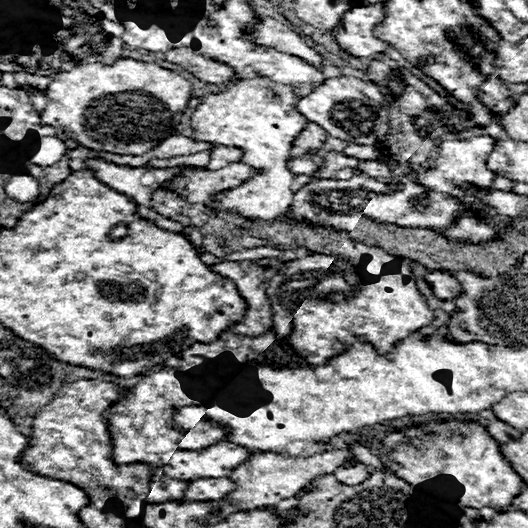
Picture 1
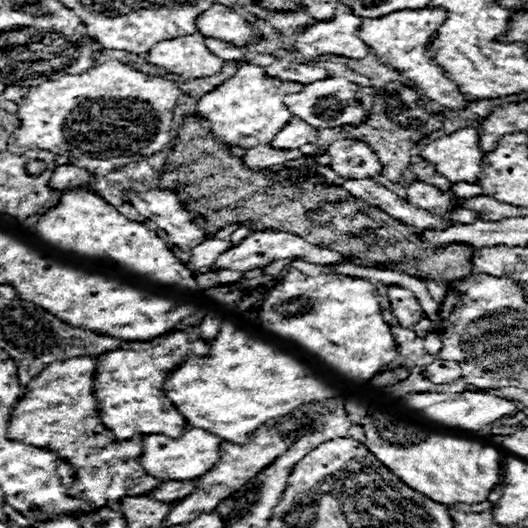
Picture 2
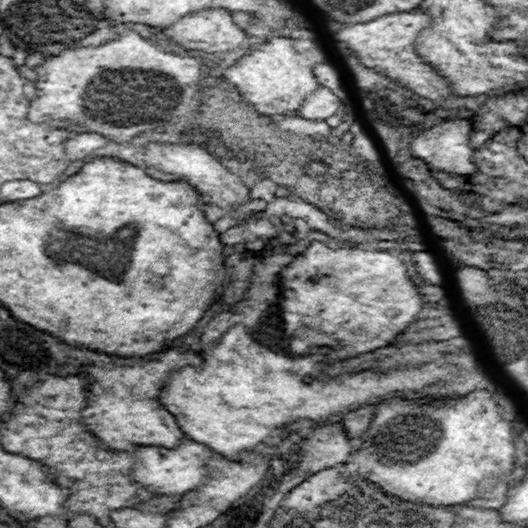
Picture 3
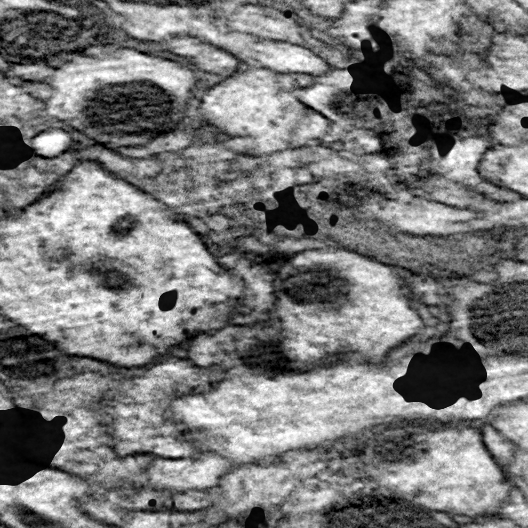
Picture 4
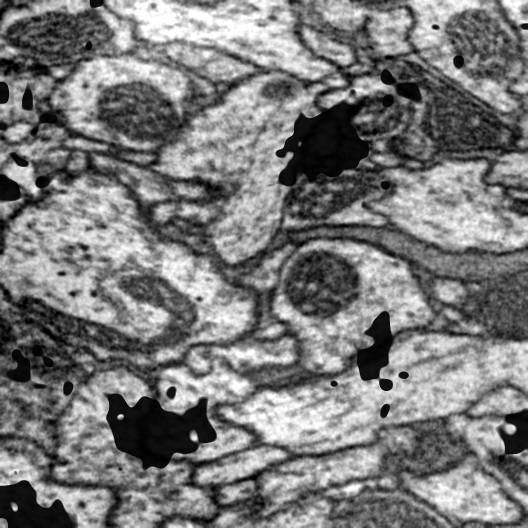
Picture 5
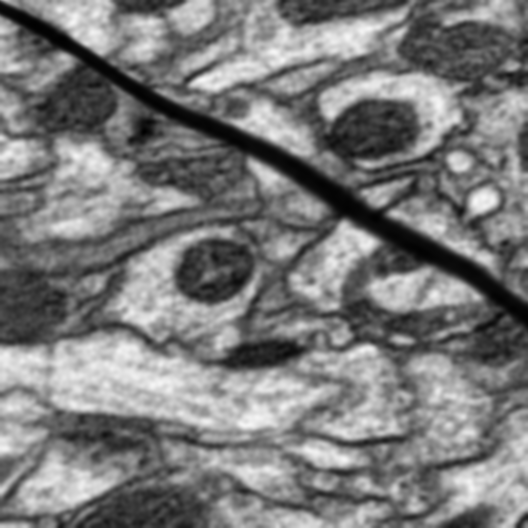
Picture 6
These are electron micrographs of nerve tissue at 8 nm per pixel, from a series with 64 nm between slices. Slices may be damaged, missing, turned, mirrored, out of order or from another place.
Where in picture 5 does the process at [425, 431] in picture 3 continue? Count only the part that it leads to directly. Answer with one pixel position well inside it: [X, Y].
[463, 492]

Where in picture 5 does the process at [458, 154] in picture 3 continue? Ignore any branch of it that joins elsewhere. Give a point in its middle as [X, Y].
[448, 205]

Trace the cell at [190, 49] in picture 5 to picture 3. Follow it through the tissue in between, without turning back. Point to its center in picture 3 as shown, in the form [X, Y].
[207, 32]

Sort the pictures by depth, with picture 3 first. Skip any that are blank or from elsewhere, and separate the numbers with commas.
3, 2, 4, 1, 6, 5

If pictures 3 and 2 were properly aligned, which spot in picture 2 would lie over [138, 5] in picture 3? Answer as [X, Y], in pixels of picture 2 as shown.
[114, 31]

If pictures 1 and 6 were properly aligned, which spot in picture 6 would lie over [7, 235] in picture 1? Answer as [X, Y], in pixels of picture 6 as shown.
[498, 250]

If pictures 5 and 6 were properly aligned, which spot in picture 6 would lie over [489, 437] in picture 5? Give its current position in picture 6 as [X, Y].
[33, 434]

